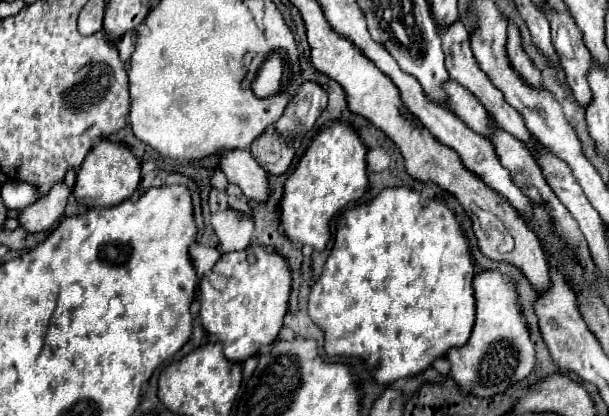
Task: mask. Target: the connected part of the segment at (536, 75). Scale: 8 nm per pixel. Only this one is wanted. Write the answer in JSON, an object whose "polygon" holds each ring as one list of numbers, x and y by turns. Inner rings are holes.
{"polygon":[[508,20,508,44,506,44,506,52,510,56,510,62,514,66,514,70,532,86,540,86,540,70,532,64,532,60,528,58,528,54,522,48,522,36,518,30,518,24,514,20]]}

